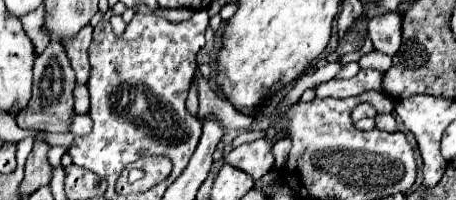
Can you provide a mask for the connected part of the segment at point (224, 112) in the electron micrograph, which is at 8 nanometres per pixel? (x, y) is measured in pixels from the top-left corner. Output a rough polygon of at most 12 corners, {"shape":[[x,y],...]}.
{"shape":[[195,70],[199,118],[211,114],[225,128],[247,128],[253,118],[217,98]]}

